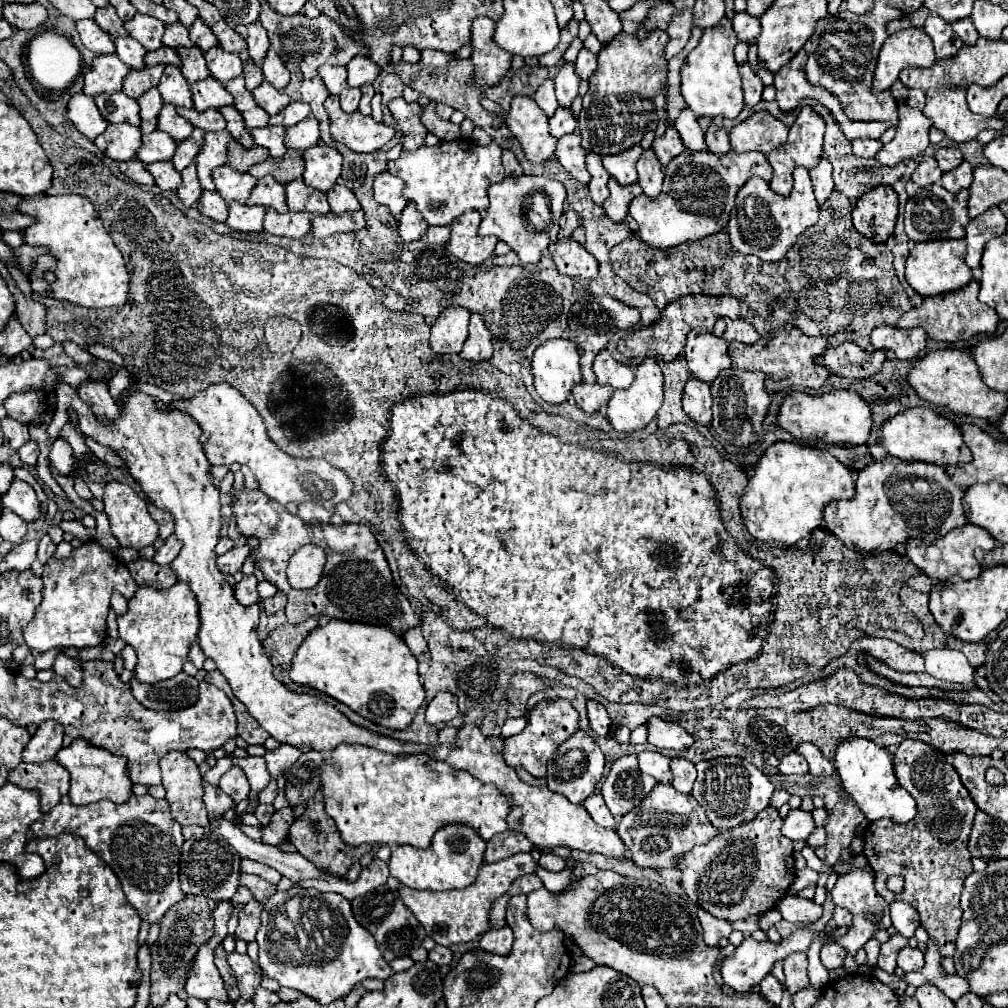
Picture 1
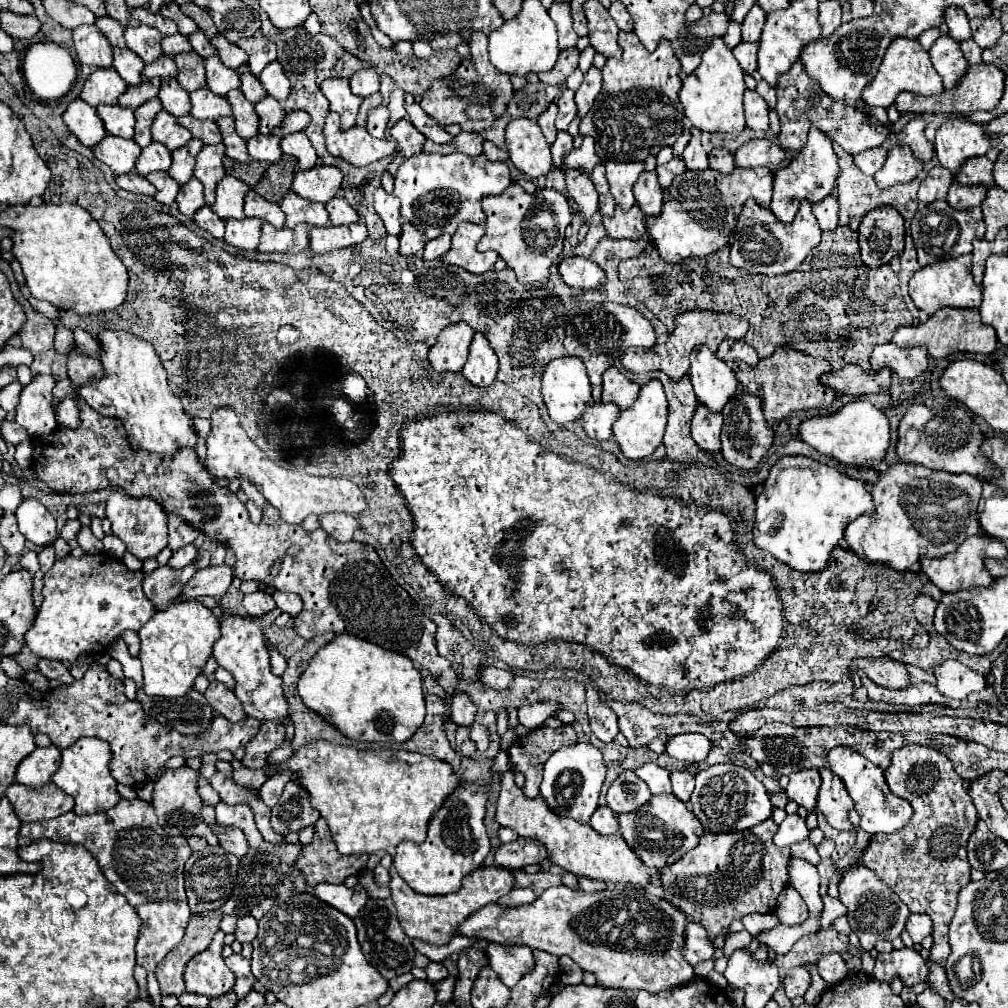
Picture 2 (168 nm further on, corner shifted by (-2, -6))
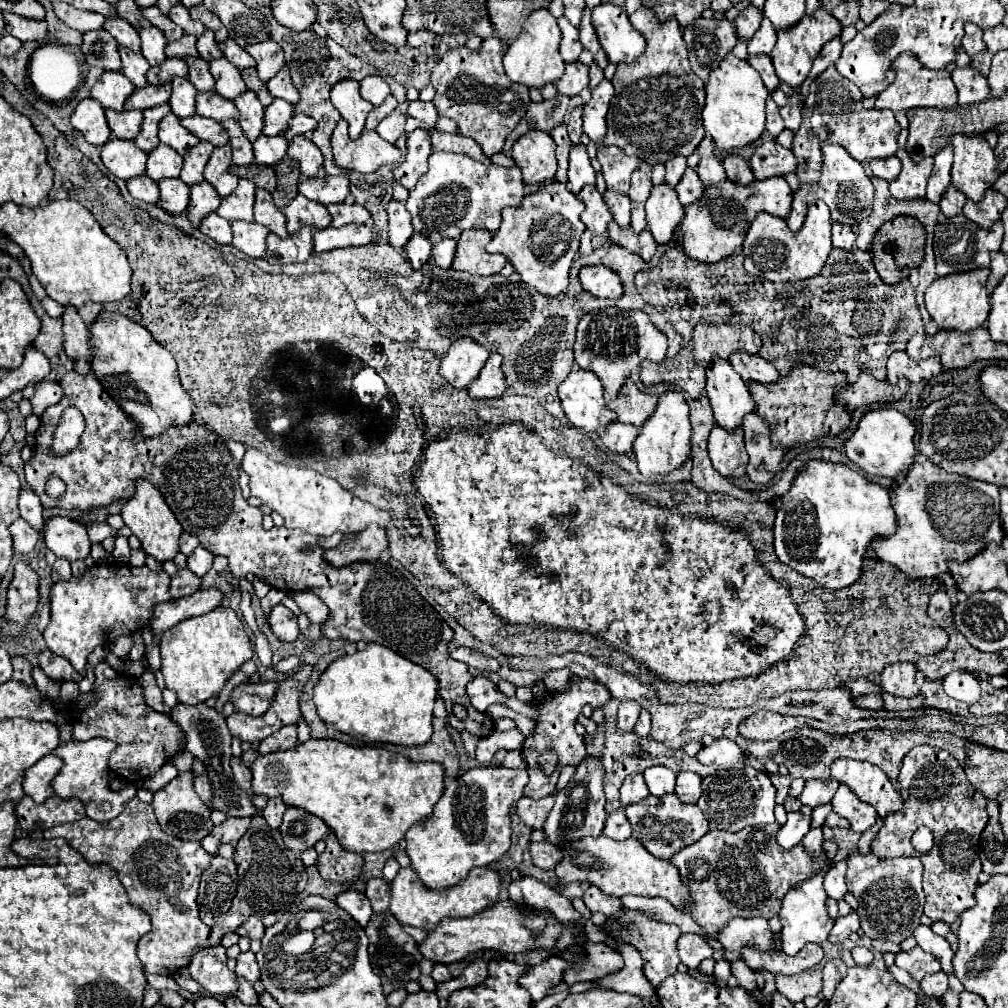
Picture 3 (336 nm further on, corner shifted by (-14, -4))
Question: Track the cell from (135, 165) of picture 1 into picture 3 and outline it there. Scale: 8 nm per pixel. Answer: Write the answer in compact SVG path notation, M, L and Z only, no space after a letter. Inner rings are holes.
M146 174L130 178L126 182L126 186L128 186L128 192L130 192L132 198L138 198L138 200L148 202L148 204L156 204L158 202L158 186Z

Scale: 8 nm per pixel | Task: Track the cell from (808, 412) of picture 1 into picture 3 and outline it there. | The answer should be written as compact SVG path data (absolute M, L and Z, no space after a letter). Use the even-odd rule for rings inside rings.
M894 408L872 410L862 416L856 432L844 444L844 452L864 472L896 478L900 472L908 472L914 464L914 434L916 434L916 426L906 414Z

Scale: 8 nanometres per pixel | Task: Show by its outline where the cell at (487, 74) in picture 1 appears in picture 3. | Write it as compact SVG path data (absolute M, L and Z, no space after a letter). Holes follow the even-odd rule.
M494 36L484 38L478 50L470 52L466 46L462 46L462 48L454 48L454 50L446 52L436 62L436 66L432 70L432 76L430 76L430 82L436 88L436 96L434 96L432 104L436 106L438 116L452 118L458 126L458 134L474 138L480 144L480 148L486 156L502 152L502 146L504 146L506 138L518 126L518 122L524 118L524 114L528 110L528 104L530 104L528 88L522 88L522 84L514 84L506 78L504 68L502 68L502 42Z

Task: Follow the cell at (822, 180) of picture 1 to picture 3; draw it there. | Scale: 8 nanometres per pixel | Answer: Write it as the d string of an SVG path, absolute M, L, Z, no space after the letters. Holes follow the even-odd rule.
M832 224L832 242L834 242L834 248L850 252L854 248L854 240L856 240L856 234L848 226Z

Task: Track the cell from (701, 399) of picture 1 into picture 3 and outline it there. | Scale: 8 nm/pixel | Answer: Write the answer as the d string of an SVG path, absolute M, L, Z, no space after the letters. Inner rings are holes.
M714 428L708 444L712 466L718 474L730 480L738 480L746 476L748 454L744 448L742 430L738 432L722 432L722 428Z

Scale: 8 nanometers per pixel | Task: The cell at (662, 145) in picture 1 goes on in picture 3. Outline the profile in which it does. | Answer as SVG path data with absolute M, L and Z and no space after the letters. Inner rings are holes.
M686 168L686 174L682 176L680 184L676 186L676 192L680 196L682 206L690 206L702 198L704 184L702 184L702 180L698 180L698 174L692 168Z

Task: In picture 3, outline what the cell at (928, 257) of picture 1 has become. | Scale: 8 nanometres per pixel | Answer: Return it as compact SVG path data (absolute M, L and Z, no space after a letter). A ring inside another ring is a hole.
M980 268L980 270L972 270L964 274L938 278L928 286L924 296L926 310L940 330L968 332L968 330L984 326L990 314L990 294L986 290L986 280L988 280L988 270Z

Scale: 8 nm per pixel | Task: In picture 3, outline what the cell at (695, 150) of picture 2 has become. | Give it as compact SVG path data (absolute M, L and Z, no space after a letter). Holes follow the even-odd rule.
M708 156L708 158L702 158L698 168L696 168L700 180L704 186L710 186L710 184L718 184L722 180L726 180L726 172L724 172L724 166L722 162L716 158L716 156Z

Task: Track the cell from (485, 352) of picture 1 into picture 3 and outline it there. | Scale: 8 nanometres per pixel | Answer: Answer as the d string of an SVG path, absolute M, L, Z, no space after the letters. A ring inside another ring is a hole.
M496 352L490 354L490 358L484 364L480 376L468 386L468 394L472 398L482 400L482 398L498 398L498 396L504 394L506 382L504 382L500 364L502 364L502 356L496 354Z

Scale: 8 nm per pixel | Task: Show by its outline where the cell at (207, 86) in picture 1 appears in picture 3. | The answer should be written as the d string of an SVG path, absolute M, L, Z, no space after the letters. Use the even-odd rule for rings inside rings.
M212 90L196 94L196 114L218 120L218 122L228 120L228 118L238 120L238 108L234 106L234 102L228 102L226 98L218 96Z

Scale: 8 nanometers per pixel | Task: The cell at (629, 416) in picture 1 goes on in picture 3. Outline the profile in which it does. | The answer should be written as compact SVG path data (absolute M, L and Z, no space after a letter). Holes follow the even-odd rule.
M666 392L658 398L658 406L654 410L654 416L642 426L638 440L634 442L634 454L638 462L638 470L644 476L668 476L670 472L678 470L690 456L690 416L688 416L688 404L682 396L682 392Z

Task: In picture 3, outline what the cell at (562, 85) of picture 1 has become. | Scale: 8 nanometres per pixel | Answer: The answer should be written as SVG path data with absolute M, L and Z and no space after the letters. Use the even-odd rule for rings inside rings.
M574 108L568 114L566 128L568 128L568 136L570 136L572 144L580 144L580 136L582 136L582 108Z

